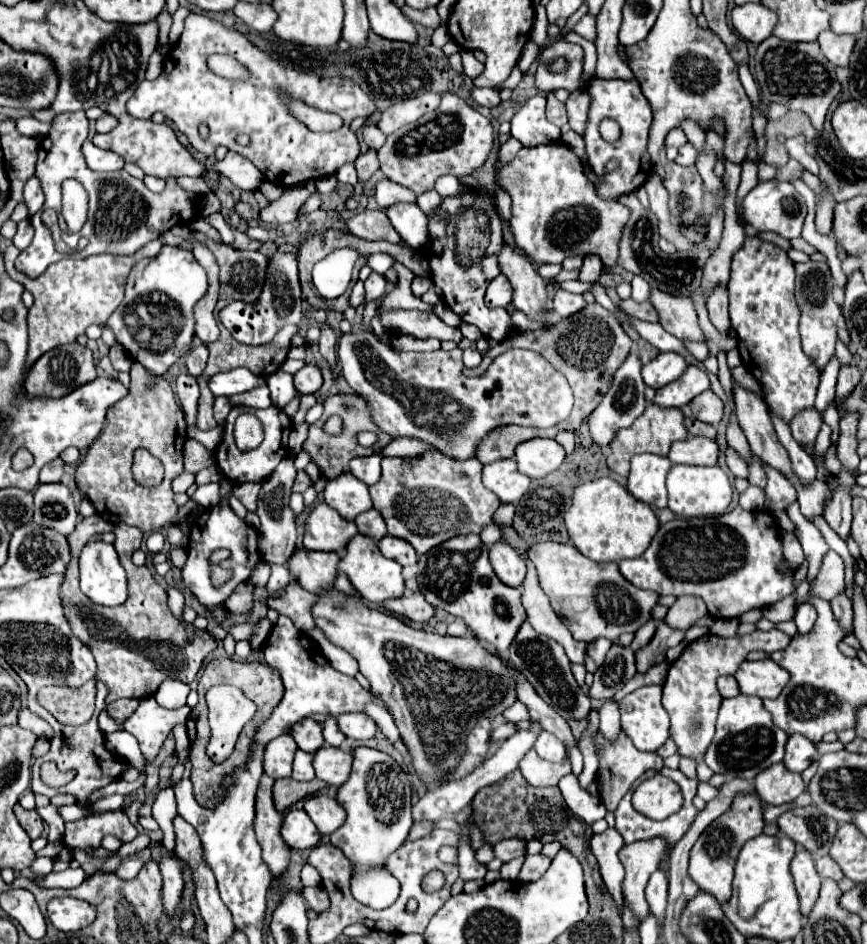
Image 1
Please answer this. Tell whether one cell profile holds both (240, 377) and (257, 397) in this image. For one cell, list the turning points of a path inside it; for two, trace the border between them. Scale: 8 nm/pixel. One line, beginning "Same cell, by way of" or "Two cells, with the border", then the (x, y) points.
Two cells, with the border (228, 397), (240, 393), (245, 393), (246, 391), (251, 391), (255, 388), (261, 388), (261, 386), (266, 386)

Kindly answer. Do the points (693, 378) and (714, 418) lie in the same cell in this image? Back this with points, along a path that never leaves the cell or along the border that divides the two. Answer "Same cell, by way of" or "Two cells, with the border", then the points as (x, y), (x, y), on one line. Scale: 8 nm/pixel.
Two cells, with the border (681, 409), (685, 408), (687, 404), (690, 404), (690, 401), (693, 401), (697, 396), (701, 396), (703, 392), (706, 392), (710, 388)

